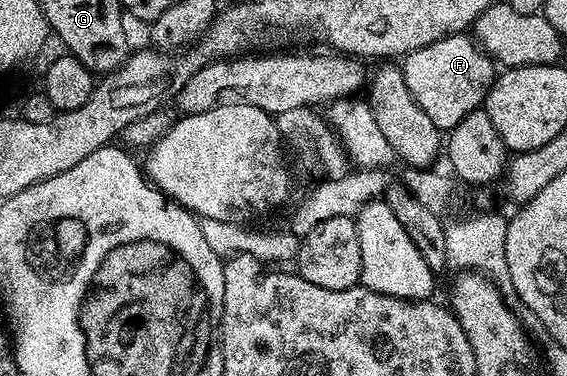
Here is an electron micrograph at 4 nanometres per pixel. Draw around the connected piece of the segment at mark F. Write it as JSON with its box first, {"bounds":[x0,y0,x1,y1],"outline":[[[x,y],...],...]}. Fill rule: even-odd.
{"bounds":[402,34,498,130],"outline":[[[468,34],[446,36],[422,46],[403,57],[402,67],[406,90],[410,90],[414,102],[422,106],[430,122],[441,130],[451,130],[466,114],[477,111],[498,75],[493,57]]]}

